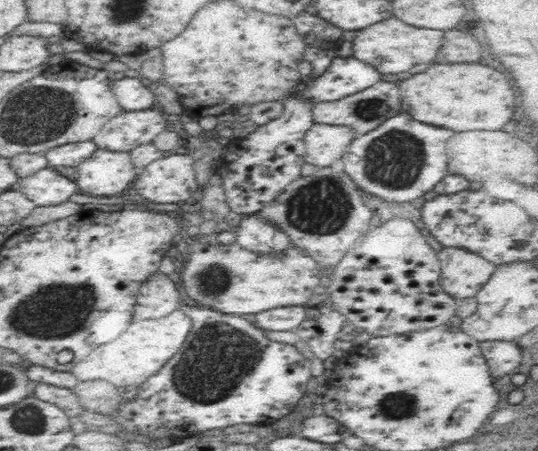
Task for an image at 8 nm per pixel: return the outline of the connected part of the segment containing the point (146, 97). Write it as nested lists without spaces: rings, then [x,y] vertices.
[[[116,75],[112,91],[124,111],[152,108],[155,105],[152,86],[133,76]]]

